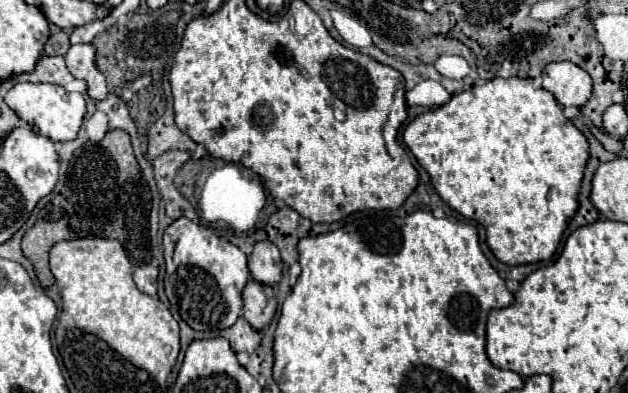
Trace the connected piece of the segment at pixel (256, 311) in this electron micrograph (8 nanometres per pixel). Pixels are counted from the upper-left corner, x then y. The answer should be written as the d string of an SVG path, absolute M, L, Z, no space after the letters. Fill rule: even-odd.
M248 281L244 289L244 319L252 325L252 329L262 331L268 327L276 313L276 297L270 285Z

